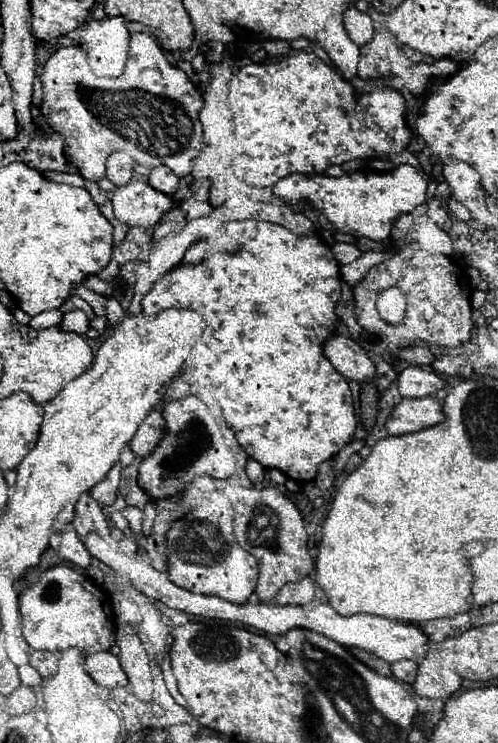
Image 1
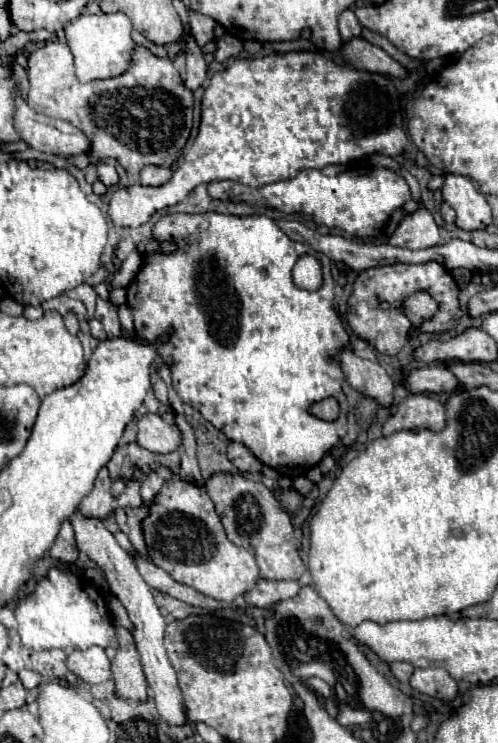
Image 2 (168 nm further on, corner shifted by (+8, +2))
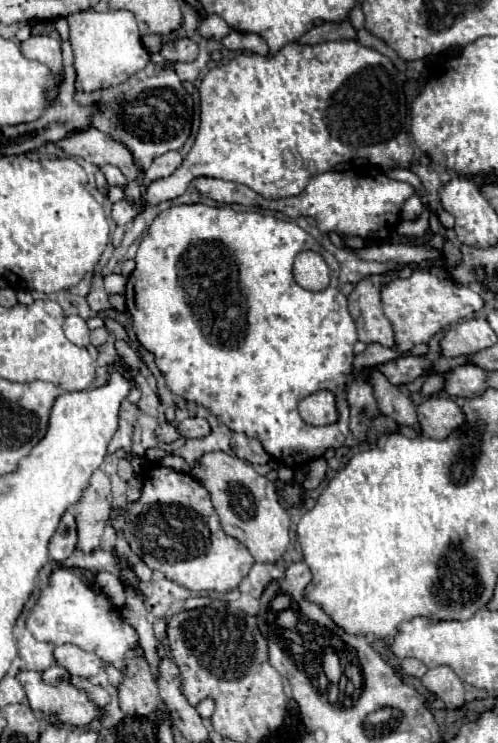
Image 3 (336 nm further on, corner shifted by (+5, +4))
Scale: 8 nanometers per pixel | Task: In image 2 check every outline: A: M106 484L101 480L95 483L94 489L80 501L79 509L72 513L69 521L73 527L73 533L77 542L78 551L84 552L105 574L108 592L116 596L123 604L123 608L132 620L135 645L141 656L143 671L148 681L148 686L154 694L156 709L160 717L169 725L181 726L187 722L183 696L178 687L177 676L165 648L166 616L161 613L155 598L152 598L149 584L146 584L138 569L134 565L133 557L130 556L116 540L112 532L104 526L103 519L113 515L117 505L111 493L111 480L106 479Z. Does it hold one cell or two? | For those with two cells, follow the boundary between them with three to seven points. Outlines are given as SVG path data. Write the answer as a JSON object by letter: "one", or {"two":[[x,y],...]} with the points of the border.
{"A":{"two":[[78,509],[85,515],[102,520]]}}

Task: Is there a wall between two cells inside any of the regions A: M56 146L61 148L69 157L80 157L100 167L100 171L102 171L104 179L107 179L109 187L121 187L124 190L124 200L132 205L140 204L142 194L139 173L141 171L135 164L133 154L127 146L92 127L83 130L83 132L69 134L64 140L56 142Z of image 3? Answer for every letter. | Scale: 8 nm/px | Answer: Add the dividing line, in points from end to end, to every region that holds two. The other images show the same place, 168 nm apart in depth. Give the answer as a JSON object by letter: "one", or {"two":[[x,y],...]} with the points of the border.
{"A":{"two":[[99,166],[107,163],[114,165],[126,179],[126,183],[121,188]]}}

